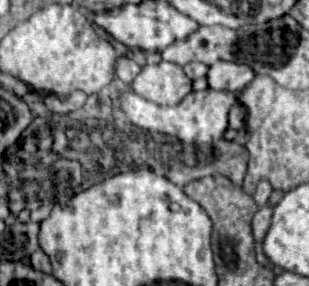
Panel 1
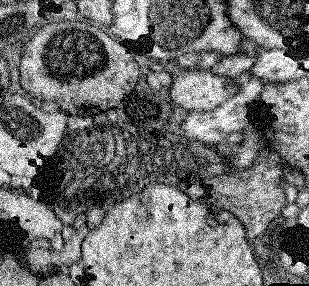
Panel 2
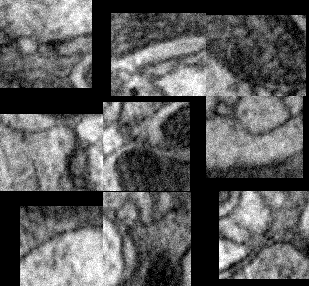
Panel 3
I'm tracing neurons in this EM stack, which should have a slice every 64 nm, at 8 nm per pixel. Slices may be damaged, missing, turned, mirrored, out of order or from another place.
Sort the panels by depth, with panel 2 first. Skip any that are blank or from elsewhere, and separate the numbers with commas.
2, 1, 3

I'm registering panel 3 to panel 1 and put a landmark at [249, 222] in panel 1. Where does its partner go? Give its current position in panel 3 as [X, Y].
[144, 253]

